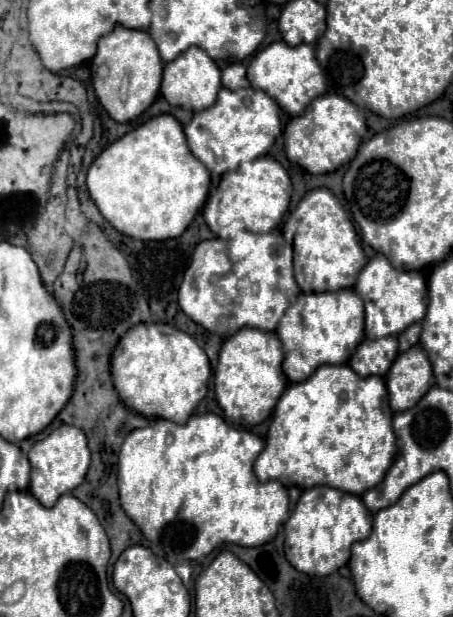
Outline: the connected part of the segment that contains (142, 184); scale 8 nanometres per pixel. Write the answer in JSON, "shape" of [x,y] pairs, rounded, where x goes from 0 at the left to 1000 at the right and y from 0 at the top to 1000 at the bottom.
{"shape":[[[351,185],[227,243],[192,279],[192,305],[232,357],[302,389],[400,382],[453,332],[461,276],[422,250],[404,204],[377,185]]]}

